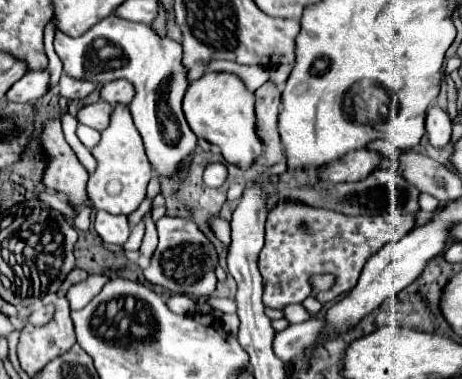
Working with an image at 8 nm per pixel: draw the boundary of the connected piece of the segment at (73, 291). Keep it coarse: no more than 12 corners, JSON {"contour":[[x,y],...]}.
{"contour":[[90,275],[68,289],[70,309],[82,309],[110,281]]}

